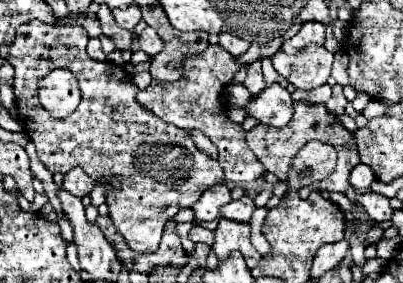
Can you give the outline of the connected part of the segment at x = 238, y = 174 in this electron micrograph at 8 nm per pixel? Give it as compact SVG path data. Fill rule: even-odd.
M209 45L199 57L189 57L185 61L185 77L177 83L163 83L151 79L149 87L137 93L137 103L163 119L183 129L197 129L207 135L219 151L219 165L225 171L229 183L249 183L265 173L265 167L257 161L253 151L245 143L243 127L227 119L227 107L223 103L223 91L233 81L233 75L241 69L241 63L235 61L221 45Z

